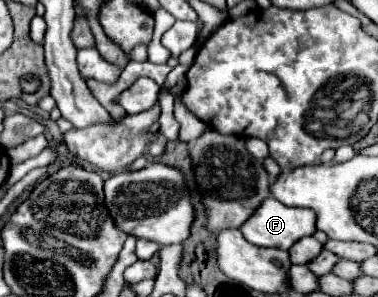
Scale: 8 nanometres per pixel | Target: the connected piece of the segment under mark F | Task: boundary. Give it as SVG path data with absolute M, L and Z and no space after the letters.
M267 197L257 213L253 213L253 219L241 227L241 233L257 247L289 249L299 239L317 231L315 221L315 211L287 207L273 197Z

